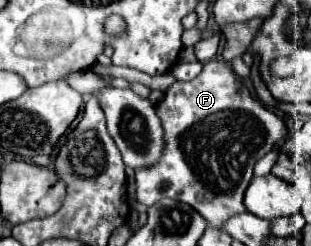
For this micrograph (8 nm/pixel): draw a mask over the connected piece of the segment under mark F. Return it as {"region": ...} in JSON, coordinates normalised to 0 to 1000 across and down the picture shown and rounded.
{"region":[[[720,244],[662,252],[643,309],[611,333],[559,333],[495,439],[527,528],[527,610],[502,667],[444,683],[444,821],[489,837],[521,805],[559,805],[611,829],[669,902],[669,927],[720,927],[720,902],[746,878],[791,862],[785,780],[817,715],[817,667],[926,553],[920,504],[875,447],[810,398],[804,366],[765,325]]]}

